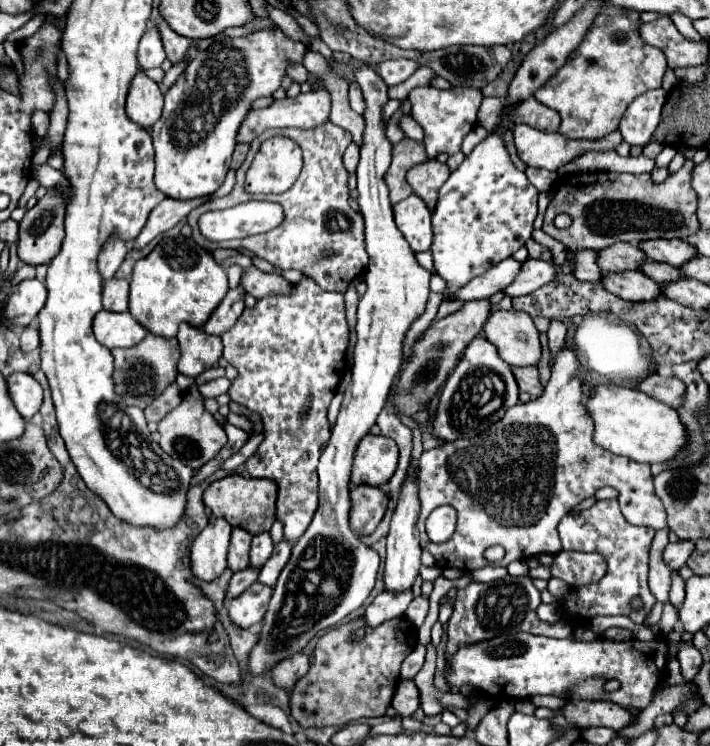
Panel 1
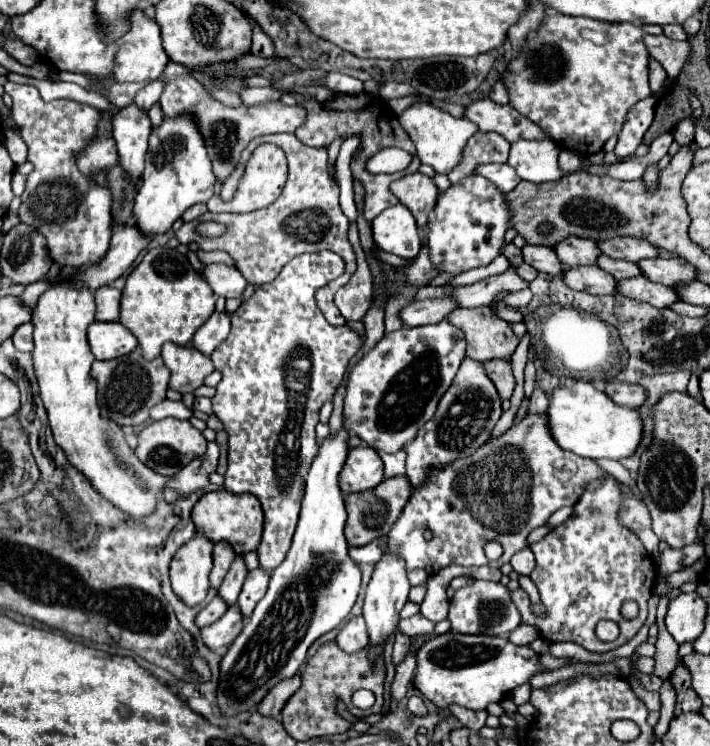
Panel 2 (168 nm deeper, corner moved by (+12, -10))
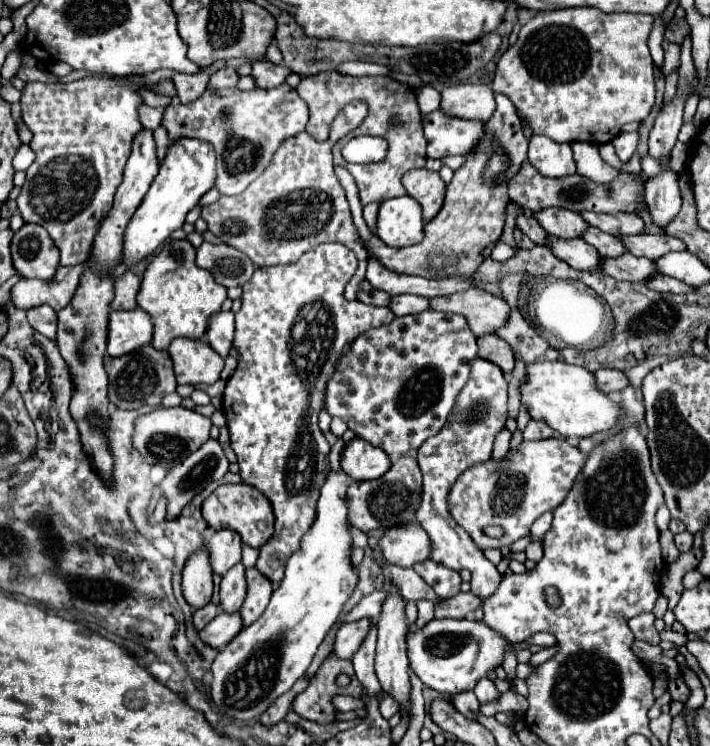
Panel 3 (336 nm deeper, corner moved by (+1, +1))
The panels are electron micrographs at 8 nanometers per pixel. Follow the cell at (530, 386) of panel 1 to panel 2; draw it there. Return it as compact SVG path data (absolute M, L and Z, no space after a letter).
M488 360L482 364L488 378L494 382L500 398L510 398L514 390L514 376L512 376L512 366L504 360Z

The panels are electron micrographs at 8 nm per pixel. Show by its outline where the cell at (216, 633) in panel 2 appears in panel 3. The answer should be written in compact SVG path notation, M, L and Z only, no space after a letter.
M221 611L207 627L199 631L199 637L211 647L225 647L239 631L243 629L243 621L239 613L225 613Z

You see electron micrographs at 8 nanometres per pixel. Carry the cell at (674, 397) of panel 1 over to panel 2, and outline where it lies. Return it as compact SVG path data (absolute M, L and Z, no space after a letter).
M608 382L604 386L604 392L608 394L608 398L612 398L616 404L626 406L626 408L638 408L646 394L644 388L638 384L622 384L622 382Z

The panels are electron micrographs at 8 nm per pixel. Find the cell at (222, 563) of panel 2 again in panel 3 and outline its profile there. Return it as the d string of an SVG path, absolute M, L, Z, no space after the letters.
M231 529L217 531L207 543L213 571L217 575L225 575L233 565L237 565L241 561L241 547L243 543L239 533Z

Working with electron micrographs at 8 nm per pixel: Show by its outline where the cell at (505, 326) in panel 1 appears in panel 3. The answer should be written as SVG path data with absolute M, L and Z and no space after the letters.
M467 289L467 293L453 293L451 297L431 299L431 309L449 311L467 317L475 337L497 333L509 319L509 305L483 289Z

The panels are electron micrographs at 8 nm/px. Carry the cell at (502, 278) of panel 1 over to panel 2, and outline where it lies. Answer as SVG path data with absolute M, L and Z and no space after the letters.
M440 298L440 300L422 300L422 302L412 302L406 308L400 310L400 320L406 326L426 326L426 324L436 324L458 308L454 300Z

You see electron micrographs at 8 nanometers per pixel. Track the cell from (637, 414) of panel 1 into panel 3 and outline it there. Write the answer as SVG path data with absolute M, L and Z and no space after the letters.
M543 361L527 365L527 375L529 379L521 389L521 403L529 407L533 419L545 419L547 425L565 439L585 439L607 433L623 415L621 405L597 387L595 375L585 367L563 361Z

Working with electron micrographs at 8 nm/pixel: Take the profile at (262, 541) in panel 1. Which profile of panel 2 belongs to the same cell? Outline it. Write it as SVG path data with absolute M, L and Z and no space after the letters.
M238 556L238 558L234 560L232 568L228 570L228 574L226 574L222 586L218 588L218 596L220 596L228 606L234 606L234 604L236 604L236 598L238 598L238 594L240 594L240 588L242 588L242 584L244 584L246 574L248 574L248 570L246 570L246 566L244 566L244 560L242 560L242 556Z

